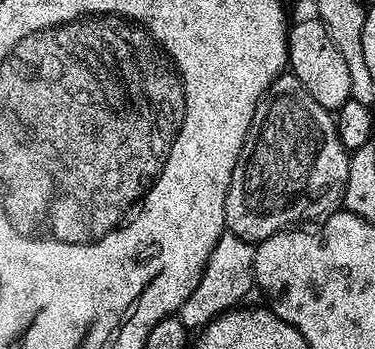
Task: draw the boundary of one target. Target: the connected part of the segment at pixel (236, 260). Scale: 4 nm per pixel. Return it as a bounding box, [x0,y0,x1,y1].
[180,231,255,331]

